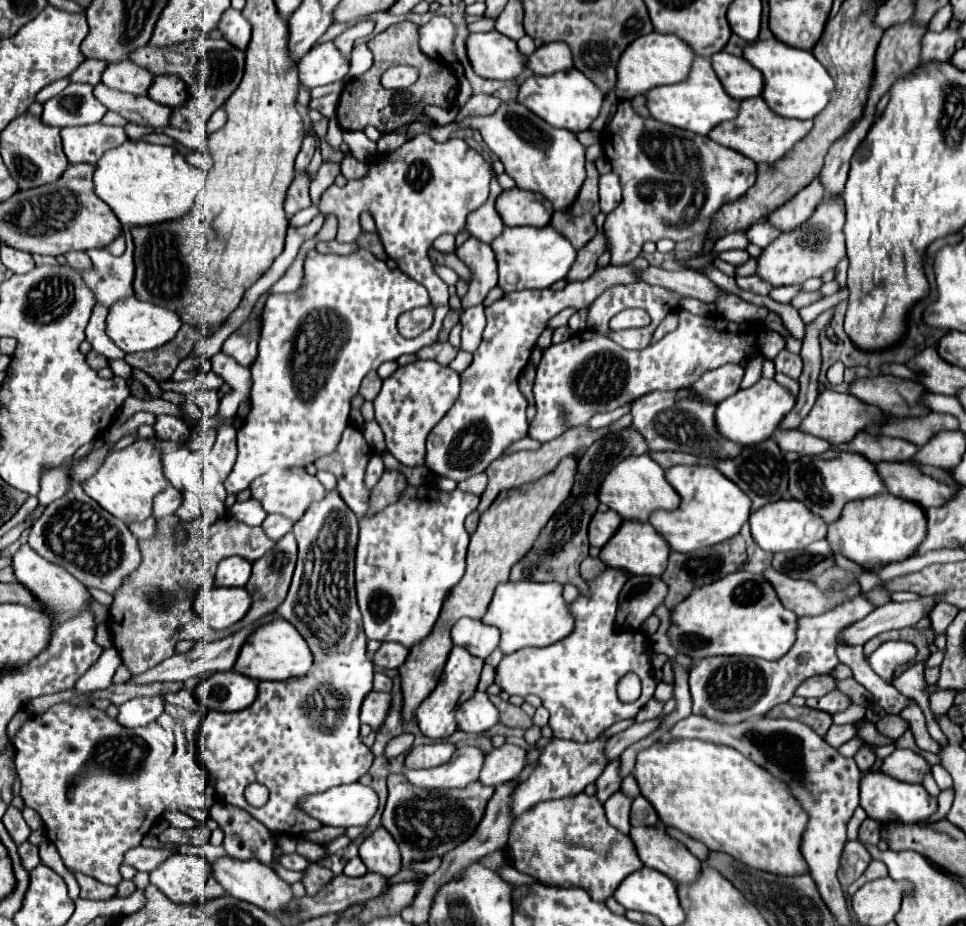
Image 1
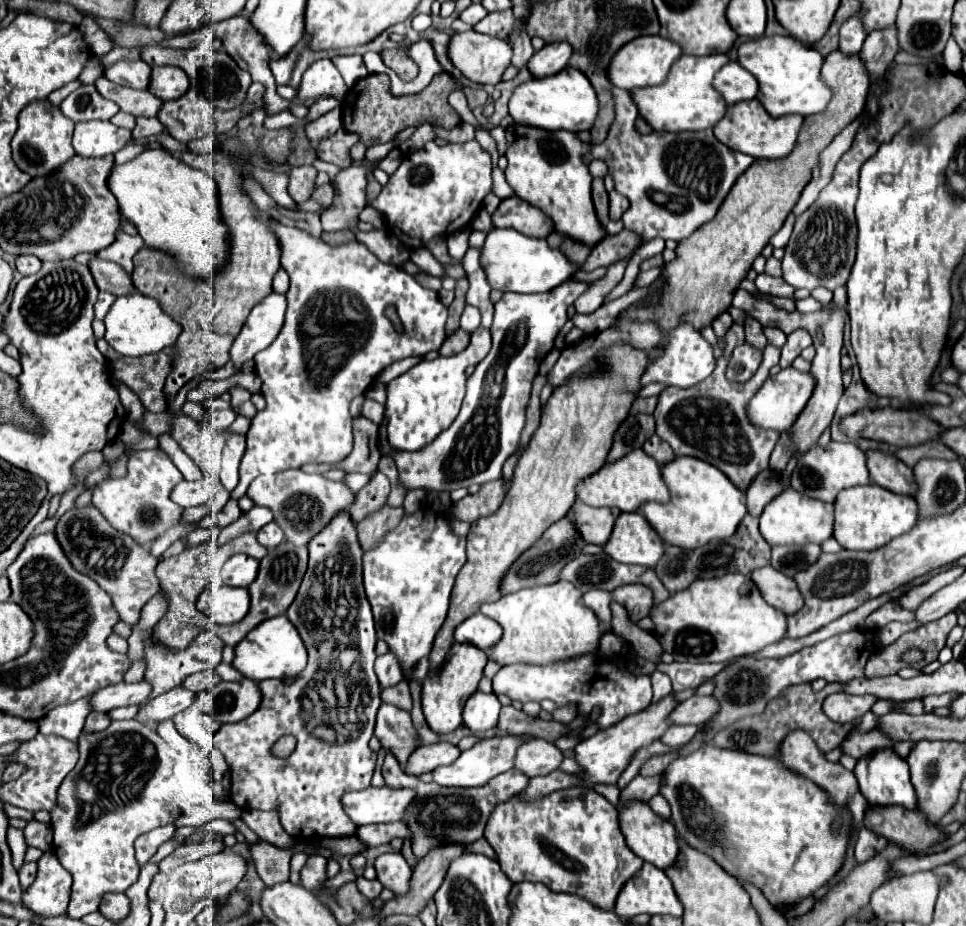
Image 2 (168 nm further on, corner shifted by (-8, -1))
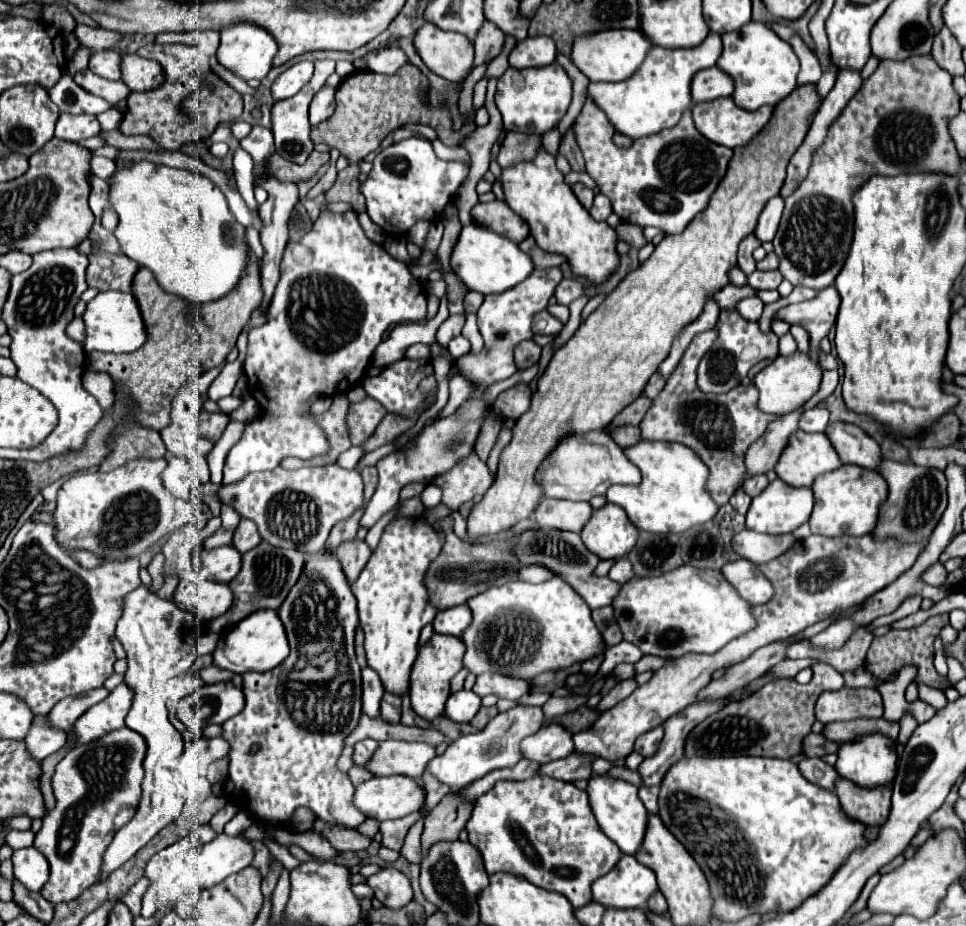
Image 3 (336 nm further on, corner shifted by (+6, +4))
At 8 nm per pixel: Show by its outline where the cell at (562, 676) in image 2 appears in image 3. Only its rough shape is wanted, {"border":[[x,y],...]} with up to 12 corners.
{"border":[[495,673],[477,675],[473,691],[519,699],[529,689],[527,679]]}

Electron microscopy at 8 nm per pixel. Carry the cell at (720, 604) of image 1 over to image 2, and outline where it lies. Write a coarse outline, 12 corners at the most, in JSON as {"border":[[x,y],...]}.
{"border":[[739,572],[653,604],[675,662],[779,642],[787,616]]}

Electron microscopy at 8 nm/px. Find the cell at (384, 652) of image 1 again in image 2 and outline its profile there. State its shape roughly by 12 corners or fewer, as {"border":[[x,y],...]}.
{"border":[[391,652],[375,660],[381,688],[403,680],[401,666]]}

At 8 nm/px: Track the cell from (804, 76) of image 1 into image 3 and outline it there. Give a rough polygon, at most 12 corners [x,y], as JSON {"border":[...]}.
{"border":[[765,23],[723,35],[717,61],[743,109],[797,89],[799,57]]}

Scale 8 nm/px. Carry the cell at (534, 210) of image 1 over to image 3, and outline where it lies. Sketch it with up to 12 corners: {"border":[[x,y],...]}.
{"border":[[493,199],[477,203],[473,219],[491,231],[521,243],[529,225]]}

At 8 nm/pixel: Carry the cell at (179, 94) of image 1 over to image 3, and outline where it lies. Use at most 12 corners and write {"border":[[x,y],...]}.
{"border":[[123,55],[123,83],[131,91],[161,87],[157,61]]}

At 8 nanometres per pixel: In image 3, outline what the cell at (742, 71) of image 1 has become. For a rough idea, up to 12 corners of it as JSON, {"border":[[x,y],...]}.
{"border":[[719,67],[691,83],[693,103],[729,97],[733,79]]}

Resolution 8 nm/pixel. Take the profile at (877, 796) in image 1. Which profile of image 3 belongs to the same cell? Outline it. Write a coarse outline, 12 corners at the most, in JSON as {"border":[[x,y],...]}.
{"border":[[865,735],[839,747],[835,769],[865,789],[891,785],[895,741]]}

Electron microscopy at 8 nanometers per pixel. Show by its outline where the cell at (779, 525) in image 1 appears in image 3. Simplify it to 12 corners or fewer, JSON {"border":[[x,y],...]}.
{"border":[[771,481],[747,511],[747,529],[793,533],[809,521],[813,491]]}

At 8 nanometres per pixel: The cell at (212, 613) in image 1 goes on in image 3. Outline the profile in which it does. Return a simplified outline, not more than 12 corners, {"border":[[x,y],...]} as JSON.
{"border":[[181,571],[173,601],[197,619],[229,611],[233,593],[197,571]]}

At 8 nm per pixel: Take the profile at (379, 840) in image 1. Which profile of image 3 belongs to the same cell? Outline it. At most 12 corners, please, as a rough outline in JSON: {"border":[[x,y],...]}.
{"border":[[391,865],[367,879],[385,907],[413,899],[409,879]]}

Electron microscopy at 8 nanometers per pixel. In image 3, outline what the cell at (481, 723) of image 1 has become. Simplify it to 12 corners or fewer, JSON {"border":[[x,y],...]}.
{"border":[[457,691],[447,699],[445,715],[469,723],[481,707],[473,691]]}

